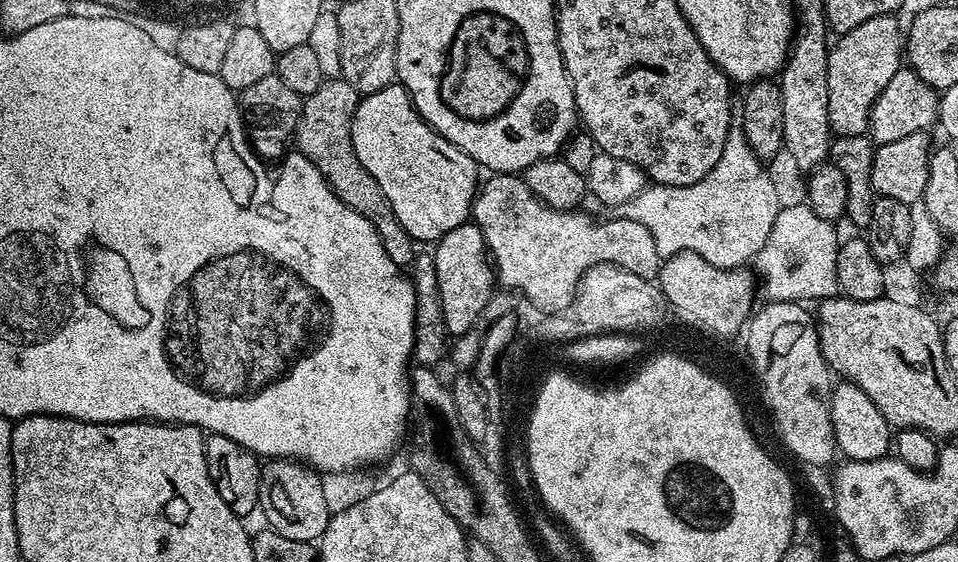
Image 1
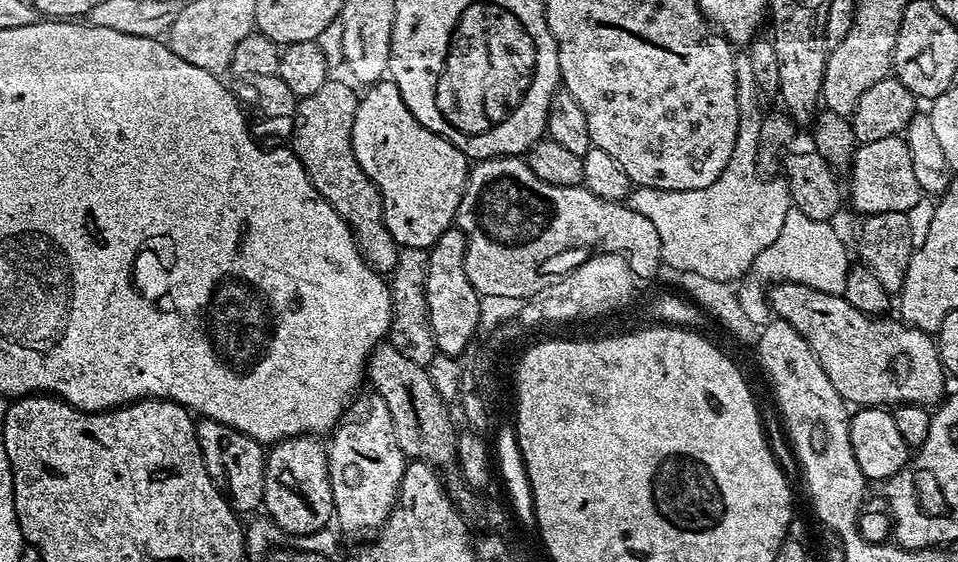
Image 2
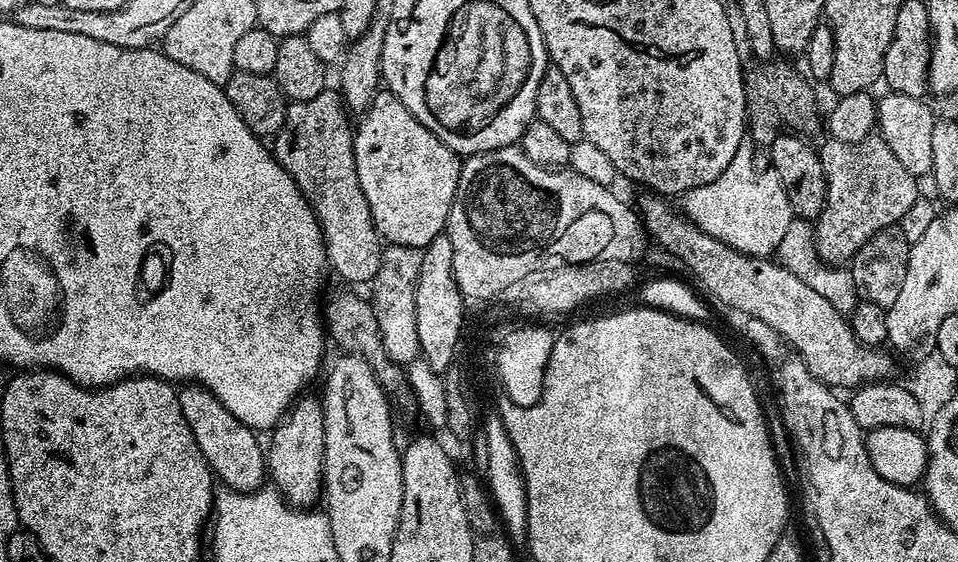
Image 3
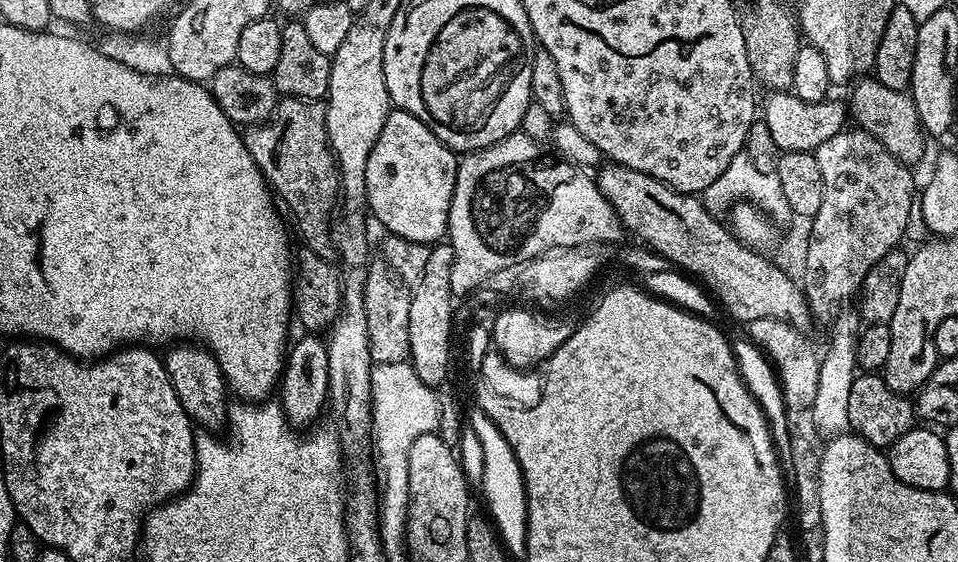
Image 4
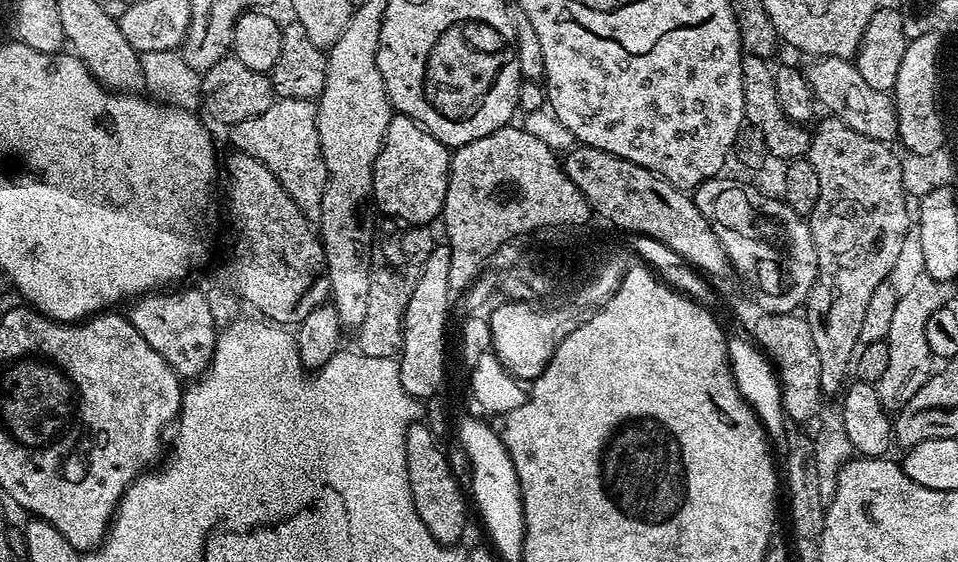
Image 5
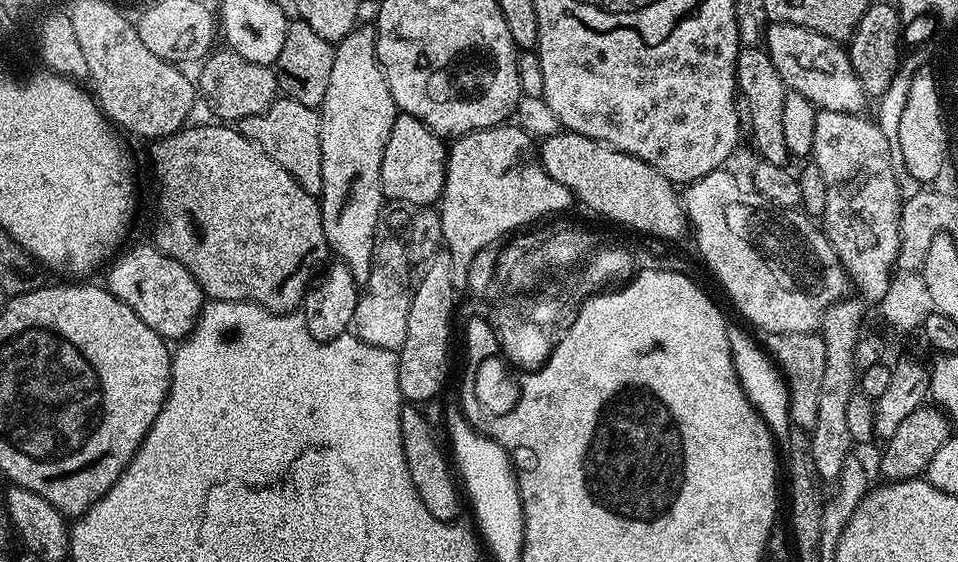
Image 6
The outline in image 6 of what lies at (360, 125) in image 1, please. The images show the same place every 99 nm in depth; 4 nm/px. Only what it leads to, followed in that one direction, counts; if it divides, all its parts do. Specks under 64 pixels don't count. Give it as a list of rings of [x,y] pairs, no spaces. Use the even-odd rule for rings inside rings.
[[[397,115],[386,154],[382,154],[382,178],[385,197],[404,206],[432,206],[444,194],[444,171],[448,168],[446,144],[418,118]]]

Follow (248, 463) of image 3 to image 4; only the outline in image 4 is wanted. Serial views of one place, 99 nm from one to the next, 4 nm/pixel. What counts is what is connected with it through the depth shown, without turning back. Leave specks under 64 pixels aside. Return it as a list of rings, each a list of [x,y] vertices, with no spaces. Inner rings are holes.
[[[180,342],[165,352],[168,353],[162,356],[164,369],[174,386],[174,394],[178,394],[178,402],[182,402],[182,410],[186,410],[193,425],[204,430],[216,430],[220,423],[223,425],[228,418],[230,399],[224,375],[214,354],[196,342]]]

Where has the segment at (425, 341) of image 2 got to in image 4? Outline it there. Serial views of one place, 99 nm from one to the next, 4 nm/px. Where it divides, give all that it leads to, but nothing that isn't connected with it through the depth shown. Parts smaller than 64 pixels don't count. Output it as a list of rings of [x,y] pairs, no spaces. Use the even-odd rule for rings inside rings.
[[[391,234],[383,237],[380,249],[373,251],[368,266],[368,277],[364,283],[364,301],[366,302],[366,330],[368,345],[373,365],[386,362],[402,362],[410,357],[410,302],[414,290],[418,286],[418,278],[422,278],[422,270],[426,270],[426,258],[430,258],[432,248],[422,242],[410,242],[401,236]]]

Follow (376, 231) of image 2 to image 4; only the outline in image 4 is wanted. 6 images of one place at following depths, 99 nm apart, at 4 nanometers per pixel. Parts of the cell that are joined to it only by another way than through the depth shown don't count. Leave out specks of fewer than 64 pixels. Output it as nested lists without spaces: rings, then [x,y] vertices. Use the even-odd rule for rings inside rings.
[[[281,99],[272,118],[249,127],[243,137],[246,150],[250,150],[250,158],[254,158],[269,189],[282,204],[284,199],[285,206],[292,211],[296,228],[308,243],[307,251],[329,262],[335,261],[338,253],[332,242],[332,225],[342,189],[340,169],[336,167],[336,156],[328,141],[324,104],[314,100]]]

